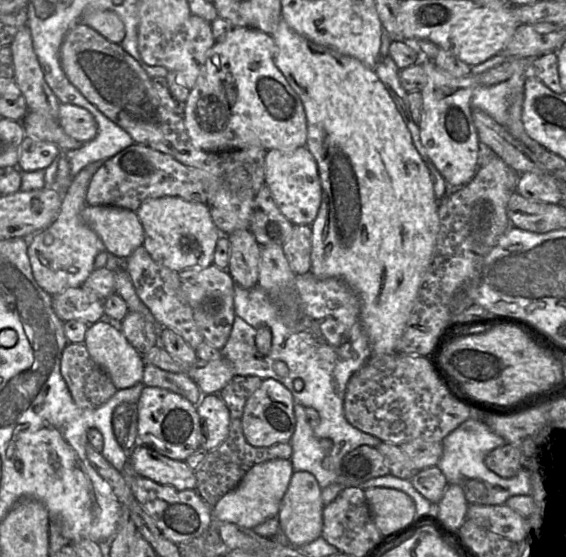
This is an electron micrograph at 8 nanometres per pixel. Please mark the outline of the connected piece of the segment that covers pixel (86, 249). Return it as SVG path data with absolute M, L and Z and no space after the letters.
M104 161L94 162L83 168L63 195L60 213L47 229L33 235L29 240L28 256L33 276L38 285L54 296L69 288L79 287L94 271L96 256L106 251L102 240L82 219L81 211L88 205L86 194L91 178Z

